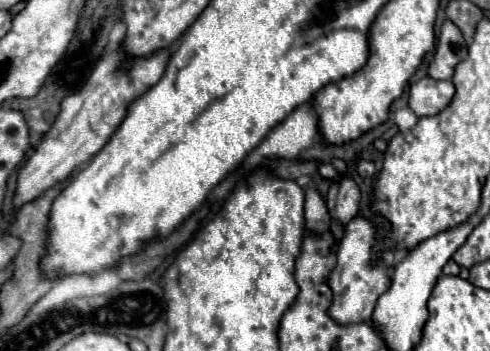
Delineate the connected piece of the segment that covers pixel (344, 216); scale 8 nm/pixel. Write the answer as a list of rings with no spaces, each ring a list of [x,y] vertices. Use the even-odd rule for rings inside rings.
[[[341,178],[331,184],[327,192],[327,210],[333,220],[347,226],[357,216],[359,188],[351,178]]]

